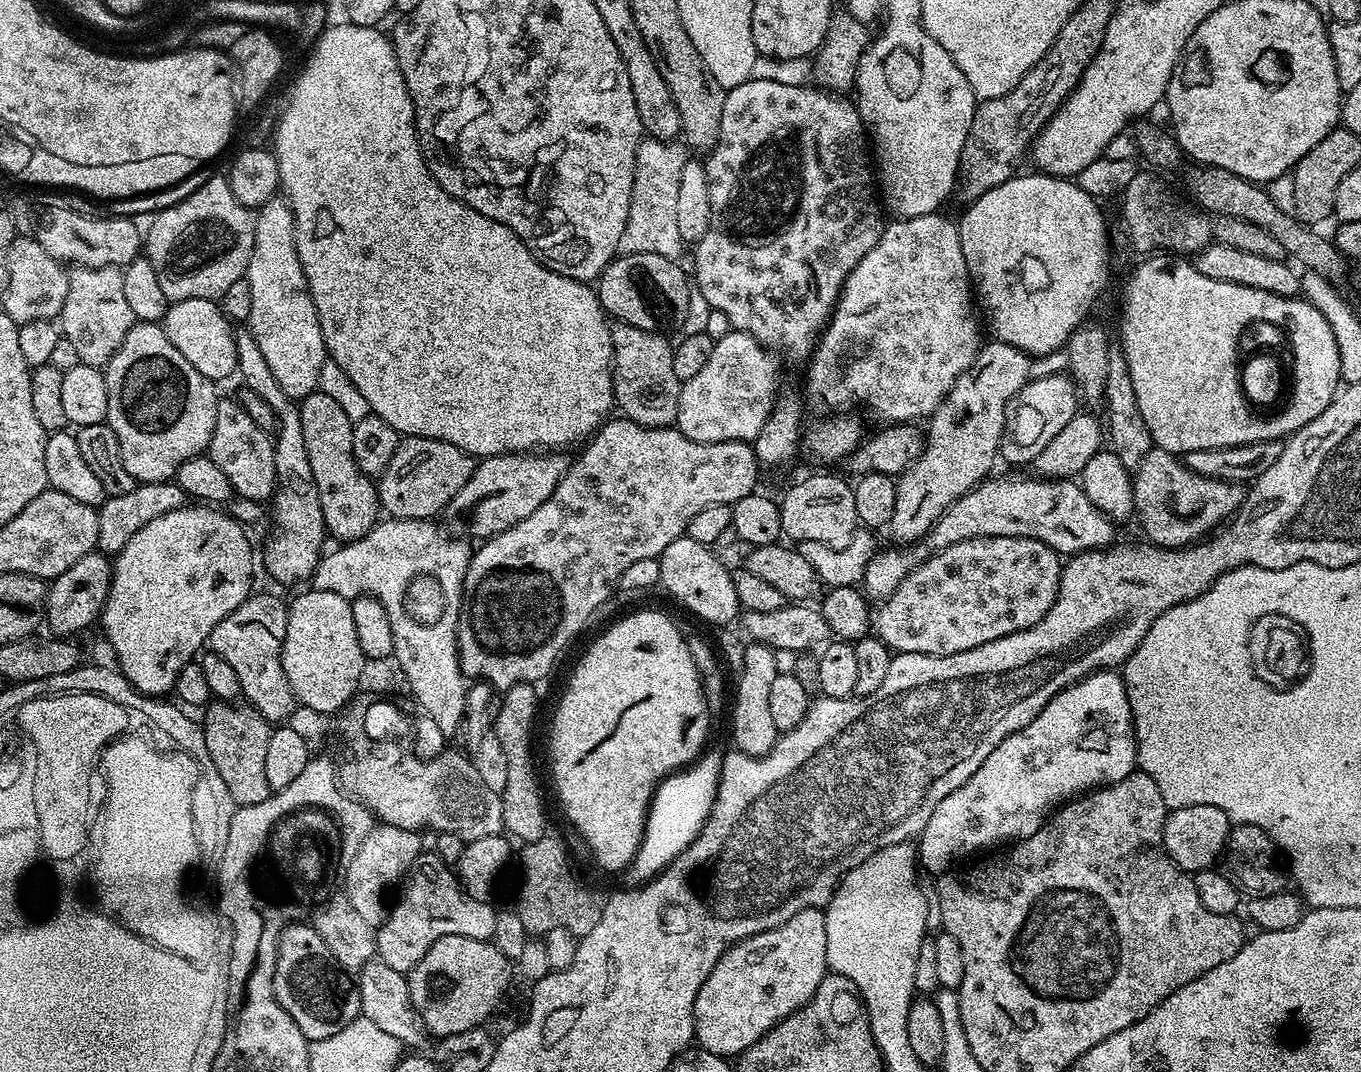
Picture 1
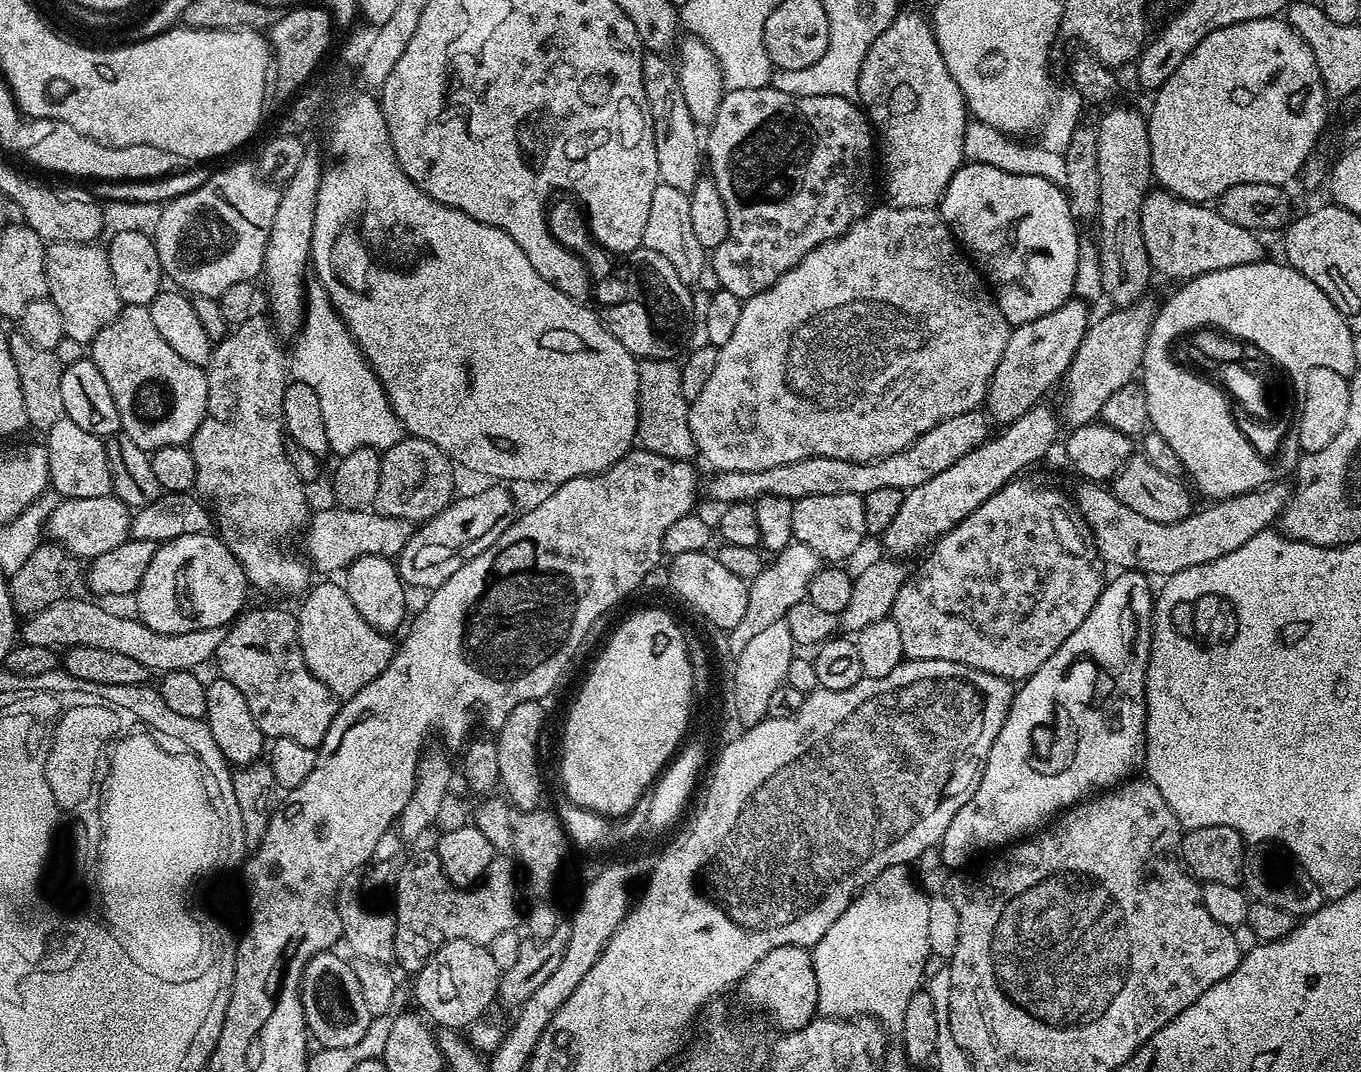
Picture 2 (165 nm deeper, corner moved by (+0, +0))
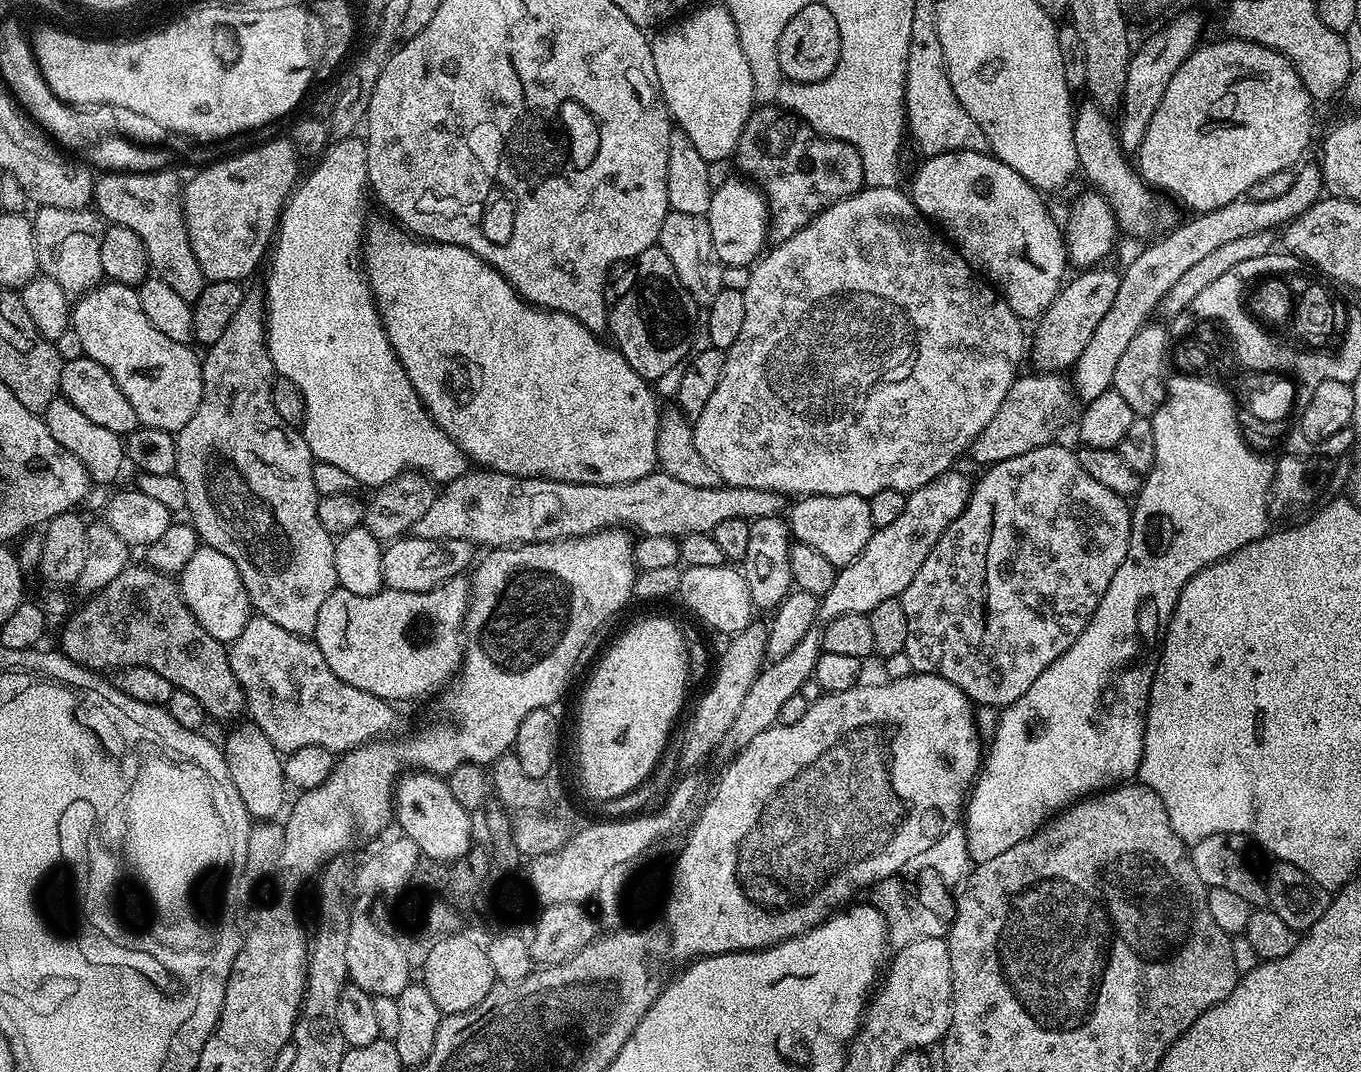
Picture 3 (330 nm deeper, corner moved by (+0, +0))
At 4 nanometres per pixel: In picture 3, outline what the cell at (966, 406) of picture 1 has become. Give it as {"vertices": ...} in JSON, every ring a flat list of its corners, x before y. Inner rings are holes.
{"vertices":[[1097,266,1091,270,1081,271,1076,277,1069,279,1056,293,1054,302,1039,317,1035,325,1036,337,1030,340,1030,360,1042,372,1060,372,1068,370,1076,363,1076,359,1086,350,1086,342,1090,342,1090,334,1094,334,1098,322,1102,322,1106,310,1114,303,1118,294,1120,272,1117,269]]}

